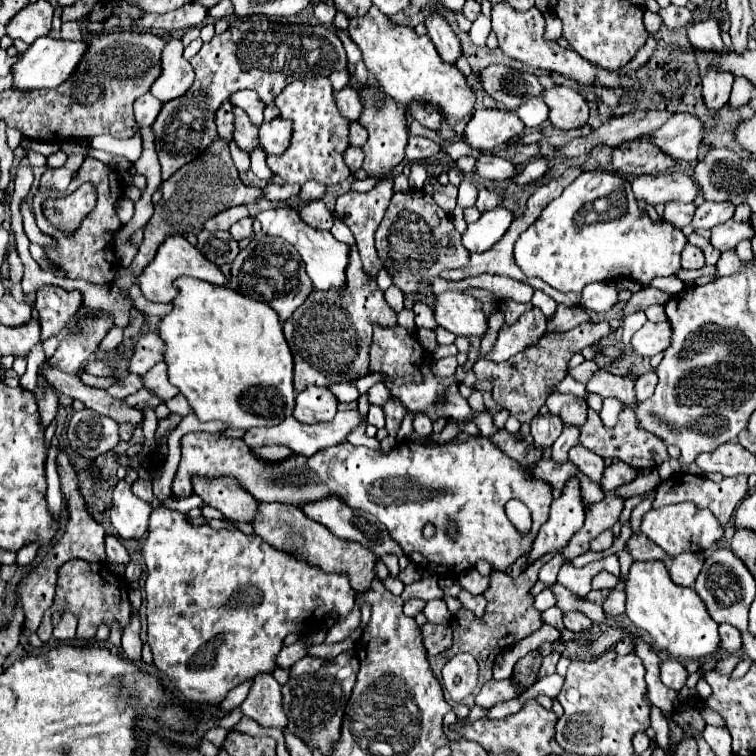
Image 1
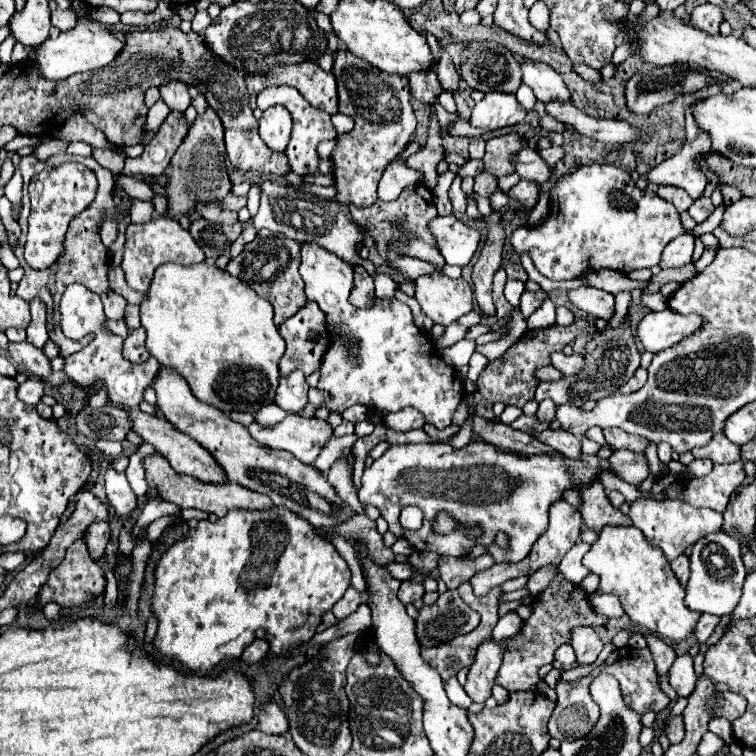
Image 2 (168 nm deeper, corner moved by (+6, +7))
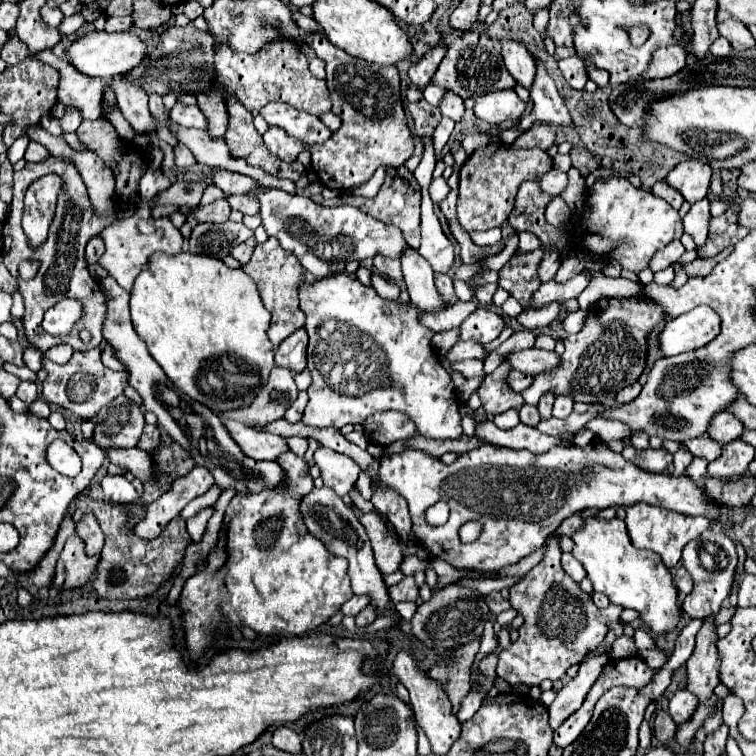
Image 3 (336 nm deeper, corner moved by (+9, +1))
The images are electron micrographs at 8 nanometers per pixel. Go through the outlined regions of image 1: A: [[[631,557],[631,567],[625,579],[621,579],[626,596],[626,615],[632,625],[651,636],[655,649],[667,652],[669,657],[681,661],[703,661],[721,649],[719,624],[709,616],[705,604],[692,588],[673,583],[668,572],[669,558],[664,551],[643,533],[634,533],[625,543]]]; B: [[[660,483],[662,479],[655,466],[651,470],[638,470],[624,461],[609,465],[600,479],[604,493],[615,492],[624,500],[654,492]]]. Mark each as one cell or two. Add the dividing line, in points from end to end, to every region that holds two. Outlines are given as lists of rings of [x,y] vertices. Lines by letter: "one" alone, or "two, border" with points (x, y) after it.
A: two, border (634, 560), (659, 558), (666, 562)
B: two, border (640, 470), (630, 482), (620, 485), (615, 491)

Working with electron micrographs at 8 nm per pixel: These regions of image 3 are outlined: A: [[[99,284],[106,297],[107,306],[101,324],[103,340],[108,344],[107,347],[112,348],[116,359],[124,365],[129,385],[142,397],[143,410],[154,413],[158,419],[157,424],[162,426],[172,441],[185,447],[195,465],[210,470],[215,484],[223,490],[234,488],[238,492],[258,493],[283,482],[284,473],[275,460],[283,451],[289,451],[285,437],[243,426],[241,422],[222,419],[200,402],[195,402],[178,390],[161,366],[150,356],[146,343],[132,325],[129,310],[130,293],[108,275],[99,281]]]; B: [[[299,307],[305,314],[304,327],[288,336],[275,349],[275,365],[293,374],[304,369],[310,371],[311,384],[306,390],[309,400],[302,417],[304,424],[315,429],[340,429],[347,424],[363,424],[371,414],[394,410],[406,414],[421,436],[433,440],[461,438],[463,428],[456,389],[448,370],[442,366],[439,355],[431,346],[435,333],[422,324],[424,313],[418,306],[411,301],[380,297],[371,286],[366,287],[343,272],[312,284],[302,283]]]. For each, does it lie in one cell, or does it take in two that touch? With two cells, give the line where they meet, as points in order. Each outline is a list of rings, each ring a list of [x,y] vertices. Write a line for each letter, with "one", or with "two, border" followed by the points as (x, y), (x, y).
A: two, border (223, 419), (222, 424), (227, 434), (246, 456), (258, 460), (274, 461)
B: two, border (304, 327), (307, 334), (307, 368)

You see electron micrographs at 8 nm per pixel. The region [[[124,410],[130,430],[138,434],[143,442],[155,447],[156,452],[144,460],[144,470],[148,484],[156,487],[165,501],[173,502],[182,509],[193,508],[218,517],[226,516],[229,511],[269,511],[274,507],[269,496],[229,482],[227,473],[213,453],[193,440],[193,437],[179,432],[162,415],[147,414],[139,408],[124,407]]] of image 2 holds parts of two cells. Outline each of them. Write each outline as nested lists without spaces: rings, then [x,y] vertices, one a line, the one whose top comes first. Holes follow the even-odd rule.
[[[124,407],[124,410],[129,419],[130,430],[138,434],[143,442],[153,444],[155,451],[162,454],[169,461],[170,467],[178,474],[191,476],[201,483],[224,484],[224,482],[228,482],[227,473],[222,468],[220,461],[213,456],[213,453],[202,447],[196,440],[193,440],[193,437],[179,432],[165,417],[147,414],[139,408]]]
[[[155,452],[144,460],[146,480],[150,486],[156,487],[158,493],[167,502],[173,502],[182,509],[197,509],[206,513],[213,513],[218,517],[226,516],[229,511],[269,511],[274,507],[269,496],[254,492],[237,484],[236,482],[224,482],[224,484],[201,483],[191,476],[178,474],[170,467],[169,461],[159,452]]]

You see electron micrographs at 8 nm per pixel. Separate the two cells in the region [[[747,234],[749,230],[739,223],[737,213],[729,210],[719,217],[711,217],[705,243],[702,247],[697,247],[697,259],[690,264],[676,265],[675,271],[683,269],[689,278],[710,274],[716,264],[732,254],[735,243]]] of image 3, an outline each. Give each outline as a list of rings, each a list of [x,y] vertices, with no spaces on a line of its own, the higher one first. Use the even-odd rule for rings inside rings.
[[[729,210],[719,217],[711,217],[705,243],[702,247],[697,247],[697,259],[716,256],[726,247],[735,245],[747,234],[749,234],[749,230],[739,223],[737,213]]]
[[[730,245],[726,247],[723,252],[719,252],[719,254],[716,256],[704,259],[696,259],[693,262],[690,262],[690,264],[685,263],[684,265],[676,265],[675,271],[683,269],[683,271],[688,273],[689,278],[704,277],[712,272],[716,264],[722,262],[722,260],[725,260],[727,256],[730,256],[733,250],[734,245]]]

